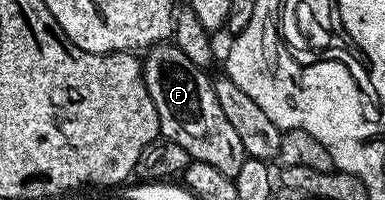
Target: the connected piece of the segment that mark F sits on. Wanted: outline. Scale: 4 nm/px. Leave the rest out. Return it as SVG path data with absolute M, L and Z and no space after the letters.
M172 42L152 45L144 53L141 66L141 77L159 114L161 136L171 142L179 142L193 160L207 162L215 166L219 174L235 177L247 157L243 142L239 142L239 134L235 134L231 122L227 122L223 115L219 98L215 98L209 74L206 69L195 66L195 62L191 62L191 58L187 58L187 54Z

